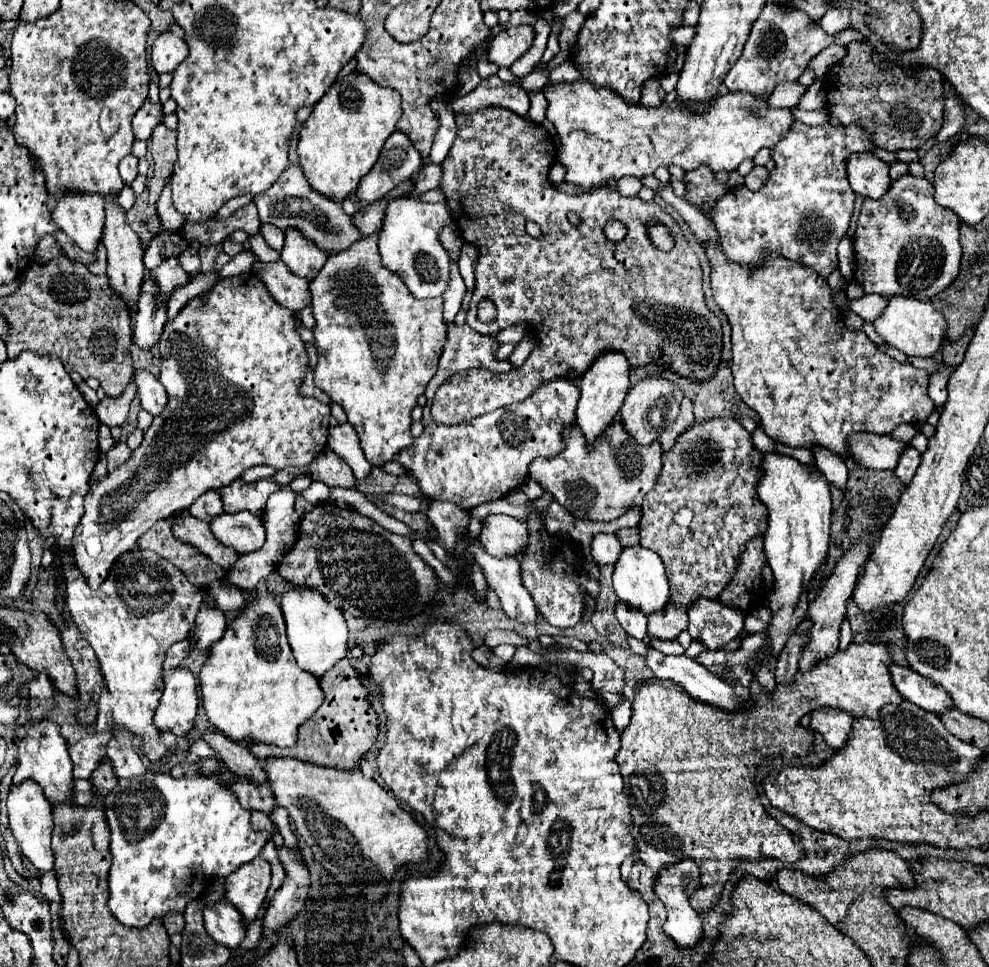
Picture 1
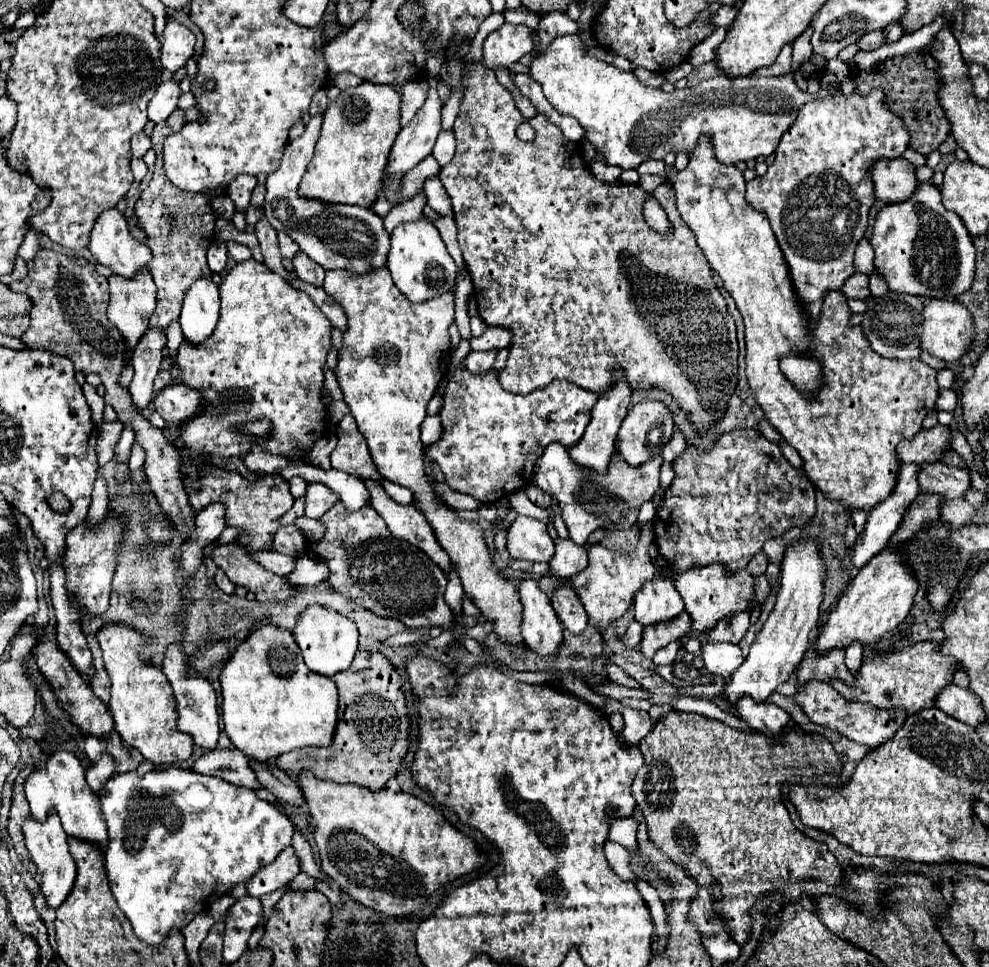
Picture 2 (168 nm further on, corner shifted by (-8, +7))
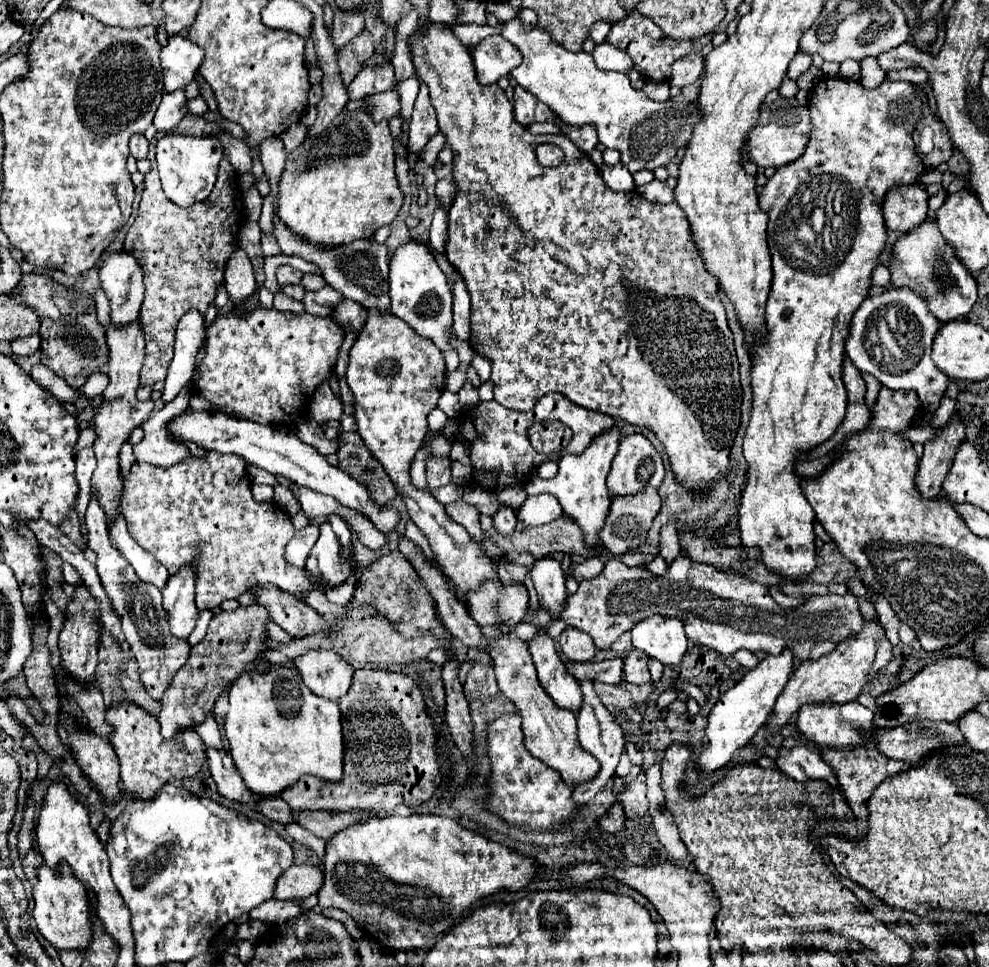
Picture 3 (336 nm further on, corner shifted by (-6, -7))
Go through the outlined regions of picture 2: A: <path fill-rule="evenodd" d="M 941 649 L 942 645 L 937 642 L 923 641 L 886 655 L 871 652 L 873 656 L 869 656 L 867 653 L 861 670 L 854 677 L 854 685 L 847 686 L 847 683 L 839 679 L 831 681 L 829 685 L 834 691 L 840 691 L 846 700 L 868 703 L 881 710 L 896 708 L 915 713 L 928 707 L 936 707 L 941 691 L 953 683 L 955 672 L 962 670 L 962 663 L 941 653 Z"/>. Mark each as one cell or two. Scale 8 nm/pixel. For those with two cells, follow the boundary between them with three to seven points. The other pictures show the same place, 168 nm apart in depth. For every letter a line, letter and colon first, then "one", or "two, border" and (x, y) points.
A: one

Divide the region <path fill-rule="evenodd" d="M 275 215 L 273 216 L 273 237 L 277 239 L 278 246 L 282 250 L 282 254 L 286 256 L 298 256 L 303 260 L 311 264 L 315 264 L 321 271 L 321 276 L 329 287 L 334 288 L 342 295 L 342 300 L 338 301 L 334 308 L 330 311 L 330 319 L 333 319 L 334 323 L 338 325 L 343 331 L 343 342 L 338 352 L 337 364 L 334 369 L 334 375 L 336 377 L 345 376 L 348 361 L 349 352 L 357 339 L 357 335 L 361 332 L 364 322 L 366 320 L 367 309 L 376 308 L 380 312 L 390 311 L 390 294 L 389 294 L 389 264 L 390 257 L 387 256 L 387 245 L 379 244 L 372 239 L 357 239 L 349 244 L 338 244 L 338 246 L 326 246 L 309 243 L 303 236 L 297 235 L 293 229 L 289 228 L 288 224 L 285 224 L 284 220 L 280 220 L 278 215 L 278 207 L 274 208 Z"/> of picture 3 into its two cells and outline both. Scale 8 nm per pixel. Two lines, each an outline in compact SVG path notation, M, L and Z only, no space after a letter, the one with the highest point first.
M278 207L274 208L273 237L277 239L282 254L286 256L298 256L311 264L315 264L321 271L321 276L329 287L334 288L343 298L358 302L362 308L376 308L380 312L390 311L389 294L389 264L387 245L379 244L372 239L357 239L349 244L338 246L326 246L309 243L303 236L297 235L293 229L280 220Z
M342 298L330 311L330 319L343 331L343 342L338 352L337 364L334 369L336 377L345 376L349 352L361 332L366 320L367 309L362 308L358 302Z

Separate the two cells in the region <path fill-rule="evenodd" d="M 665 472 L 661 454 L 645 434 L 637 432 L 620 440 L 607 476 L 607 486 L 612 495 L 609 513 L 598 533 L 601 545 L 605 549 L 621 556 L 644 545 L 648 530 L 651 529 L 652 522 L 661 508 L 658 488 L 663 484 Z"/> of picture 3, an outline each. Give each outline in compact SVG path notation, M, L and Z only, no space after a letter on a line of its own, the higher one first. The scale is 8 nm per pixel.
M637 432L620 440L607 476L607 486L611 495L634 494L650 487L658 489L663 484L665 472L661 454L657 452L645 434Z
M646 488L646 490L629 495L612 495L609 513L598 533L601 545L617 556L621 556L629 550L637 550L646 542L648 530L651 529L652 522L660 508L661 497L656 488Z

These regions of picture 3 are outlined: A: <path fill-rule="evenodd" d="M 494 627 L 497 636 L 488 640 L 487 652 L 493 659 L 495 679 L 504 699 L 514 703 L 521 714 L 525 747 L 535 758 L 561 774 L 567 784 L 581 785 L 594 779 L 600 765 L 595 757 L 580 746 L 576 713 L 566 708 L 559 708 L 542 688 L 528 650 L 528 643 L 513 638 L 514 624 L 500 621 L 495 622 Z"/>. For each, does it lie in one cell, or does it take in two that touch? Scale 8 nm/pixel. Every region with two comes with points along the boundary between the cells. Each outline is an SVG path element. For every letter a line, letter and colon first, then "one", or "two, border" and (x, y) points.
A: one

